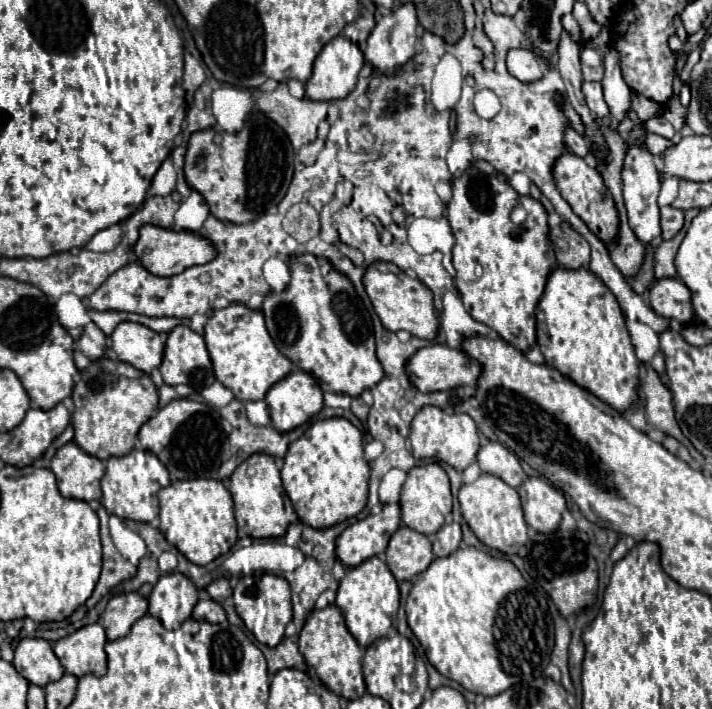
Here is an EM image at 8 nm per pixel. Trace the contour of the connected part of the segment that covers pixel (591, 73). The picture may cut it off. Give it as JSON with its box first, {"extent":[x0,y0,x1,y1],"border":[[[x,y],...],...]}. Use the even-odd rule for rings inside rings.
{"extent":[582,64,604,82],"border":[[[582,64],[582,74],[584,74],[584,80],[598,82],[604,76],[604,66],[602,64],[598,64],[598,66],[586,66],[586,64]]]}

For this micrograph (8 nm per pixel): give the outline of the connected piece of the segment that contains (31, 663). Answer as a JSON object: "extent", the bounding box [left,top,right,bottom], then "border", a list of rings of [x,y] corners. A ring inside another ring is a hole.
{"extent":[14,638,64,686],"border":[[[24,638],[16,646],[14,668],[36,686],[46,686],[64,676],[64,668],[54,656],[50,642],[42,638]]]}

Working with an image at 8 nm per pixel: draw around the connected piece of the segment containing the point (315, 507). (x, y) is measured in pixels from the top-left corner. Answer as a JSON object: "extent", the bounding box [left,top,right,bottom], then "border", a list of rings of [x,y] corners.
{"extent":[282,418,370,528],"border":[[[328,418],[314,422],[308,432],[290,444],[282,484],[302,524],[312,528],[336,526],[364,510],[368,502],[370,466],[364,460],[360,430],[346,418]]]}

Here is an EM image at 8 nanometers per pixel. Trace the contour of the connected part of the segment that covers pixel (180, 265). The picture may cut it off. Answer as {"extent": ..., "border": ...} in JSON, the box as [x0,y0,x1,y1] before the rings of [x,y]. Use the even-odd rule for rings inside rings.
{"extent":[134,224,218,276],"border":[[[146,224],[140,228],[140,240],[134,246],[134,254],[140,260],[140,264],[156,276],[174,276],[190,266],[206,264],[218,256],[214,244],[206,236],[200,236],[198,232],[184,232],[184,230],[172,230],[172,228],[168,230],[152,224]]]}

